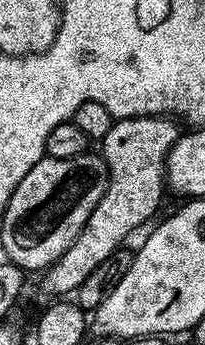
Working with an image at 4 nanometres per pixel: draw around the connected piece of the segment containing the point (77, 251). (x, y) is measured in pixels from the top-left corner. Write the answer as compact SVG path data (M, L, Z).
M141 115L138 119L120 119L105 133L101 154L107 163L109 185L101 201L97 201L97 209L89 213L89 221L85 221L85 229L81 229L77 241L73 241L42 276L43 291L51 295L47 297L67 297L70 291L71 294L78 292L81 281L85 281L101 261L120 250L138 227L146 228L156 218L155 210L162 205L165 192L167 154L181 134L181 128L175 123L178 122L171 117Z

